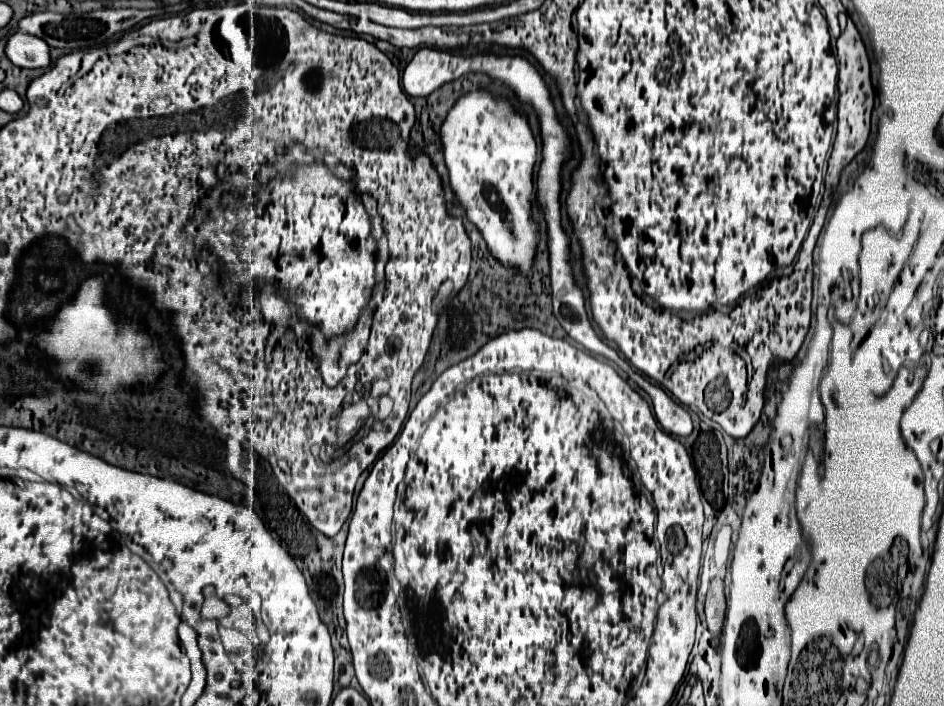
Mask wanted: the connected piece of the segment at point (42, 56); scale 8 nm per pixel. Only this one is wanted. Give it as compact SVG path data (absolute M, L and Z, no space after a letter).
M17 32L7 42L7 58L21 68L47 68L51 66L51 48L37 36Z

